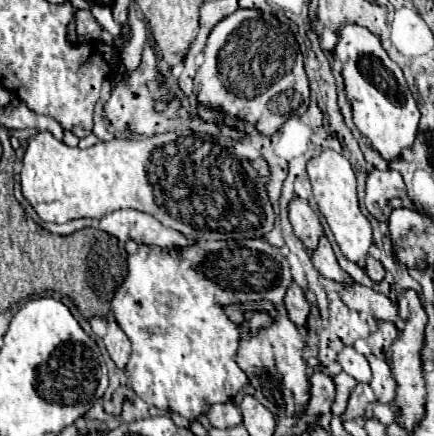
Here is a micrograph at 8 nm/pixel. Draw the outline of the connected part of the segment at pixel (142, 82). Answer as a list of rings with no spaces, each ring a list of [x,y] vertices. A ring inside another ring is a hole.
[[[151,45],[145,47],[143,51],[143,59],[141,59],[141,65],[127,73],[125,79],[121,79],[113,93],[111,93],[111,99],[105,103],[105,117],[111,121],[111,125],[125,133],[125,131],[131,131],[131,133],[137,133],[141,137],[153,137],[157,133],[167,133],[167,131],[175,131],[179,125],[185,125],[193,131],[203,131],[203,133],[211,133],[211,135],[219,135],[219,137],[229,137],[233,141],[237,139],[243,139],[245,133],[241,133],[239,129],[235,127],[229,127],[229,125],[217,125],[213,121],[203,121],[201,117],[179,117],[179,111],[181,109],[181,103],[179,99],[175,99],[169,91],[169,87],[165,85],[159,69],[157,69],[157,57],[155,57],[155,51]],[[155,101],[163,101],[167,107],[163,111],[157,111],[155,109]]]

